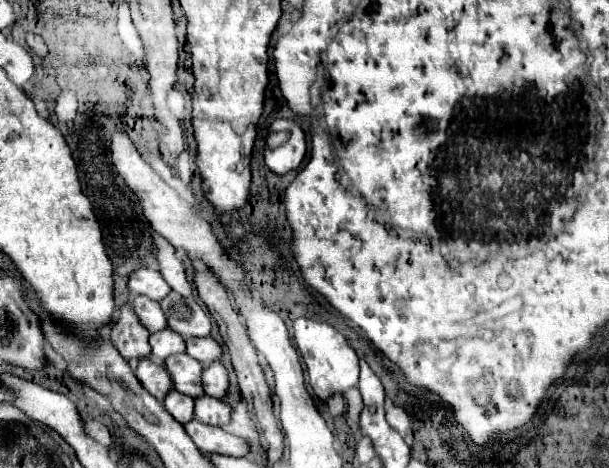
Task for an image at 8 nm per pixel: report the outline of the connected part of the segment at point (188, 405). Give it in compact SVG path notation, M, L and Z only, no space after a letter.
M172 389L166 399L164 399L164 409L178 421L178 423L188 423L194 417L194 401L188 395L178 393Z

